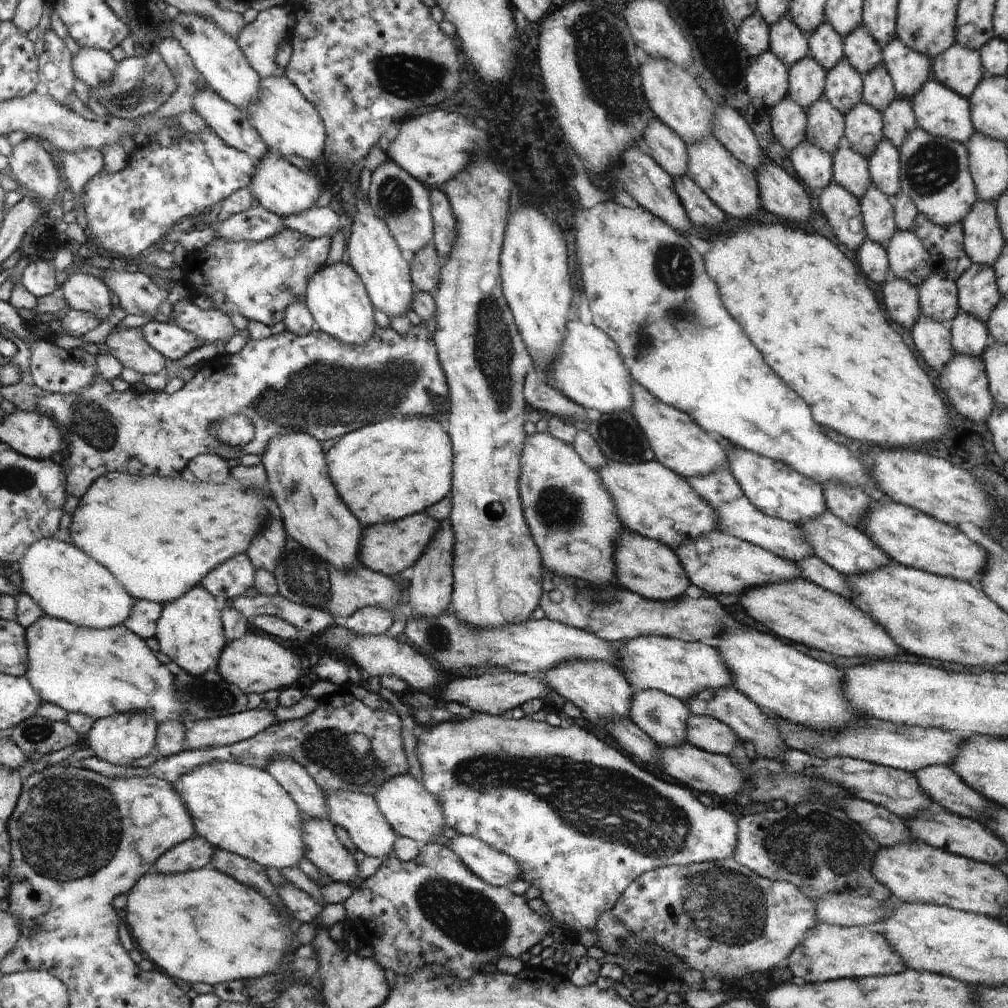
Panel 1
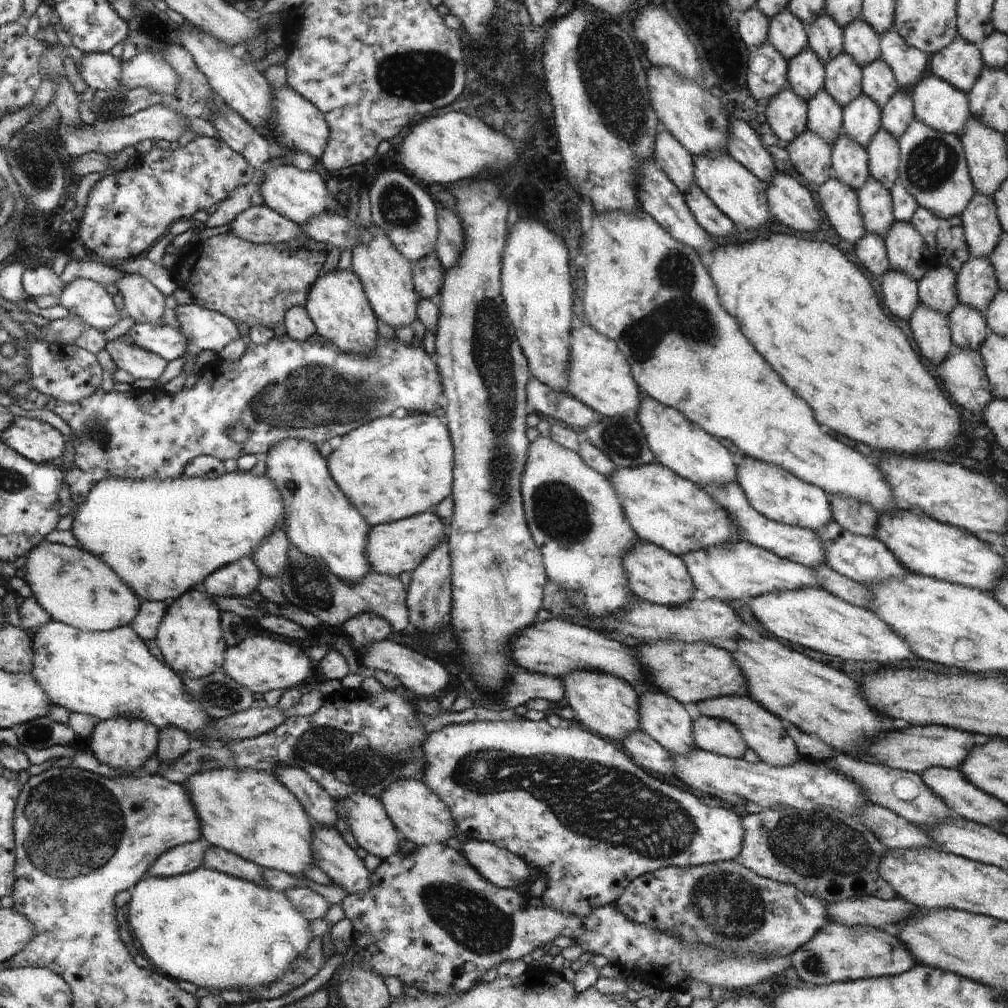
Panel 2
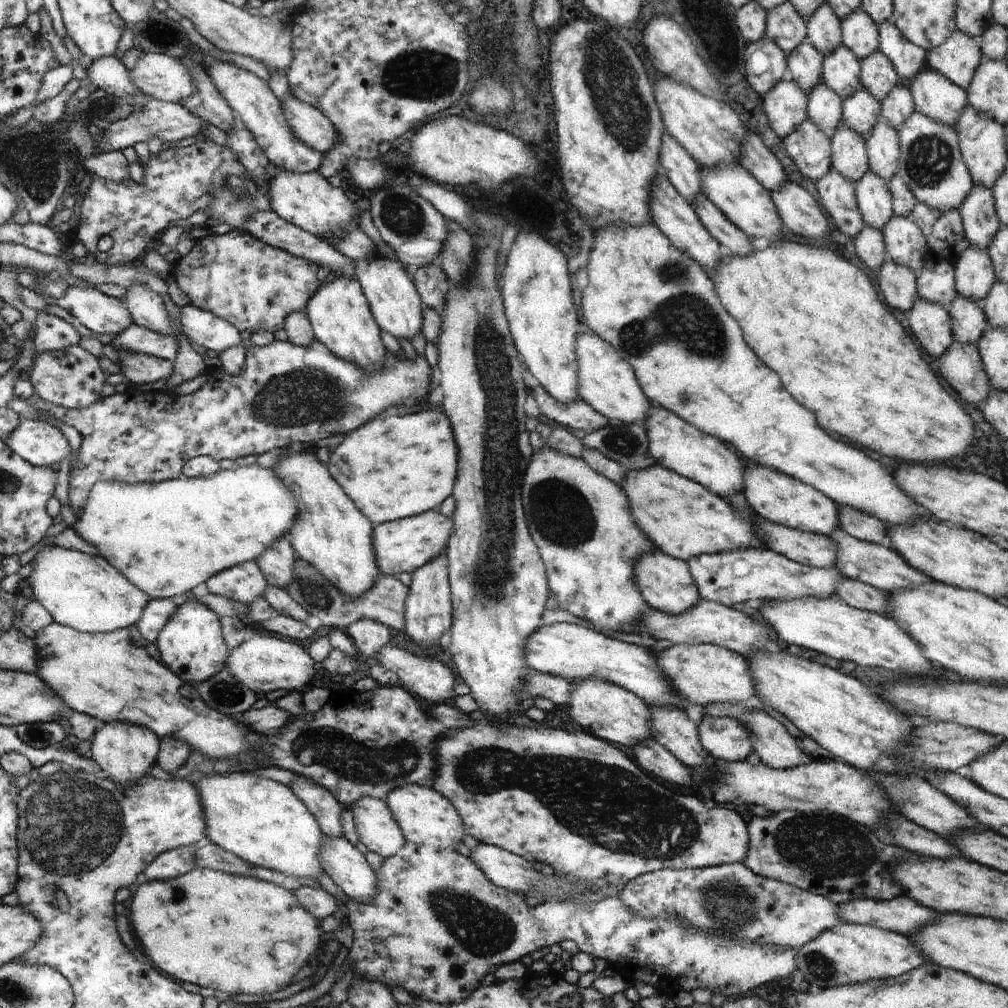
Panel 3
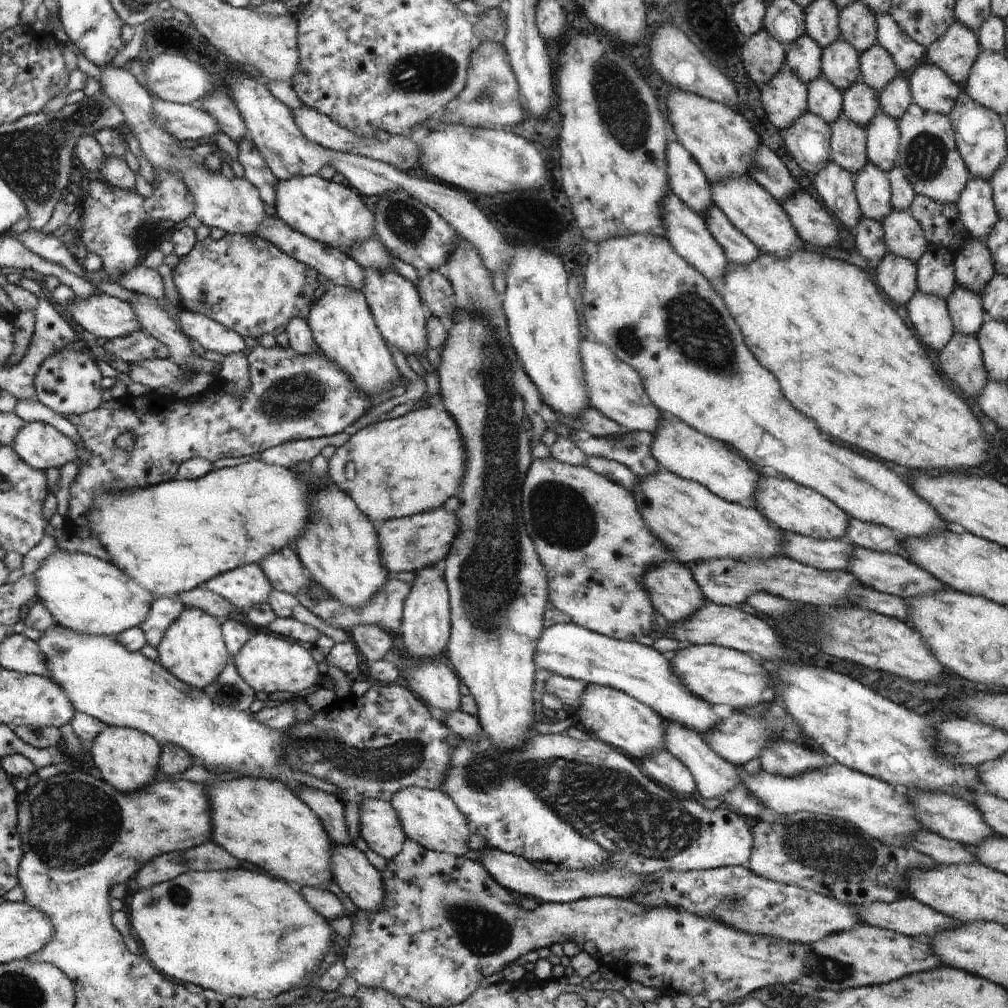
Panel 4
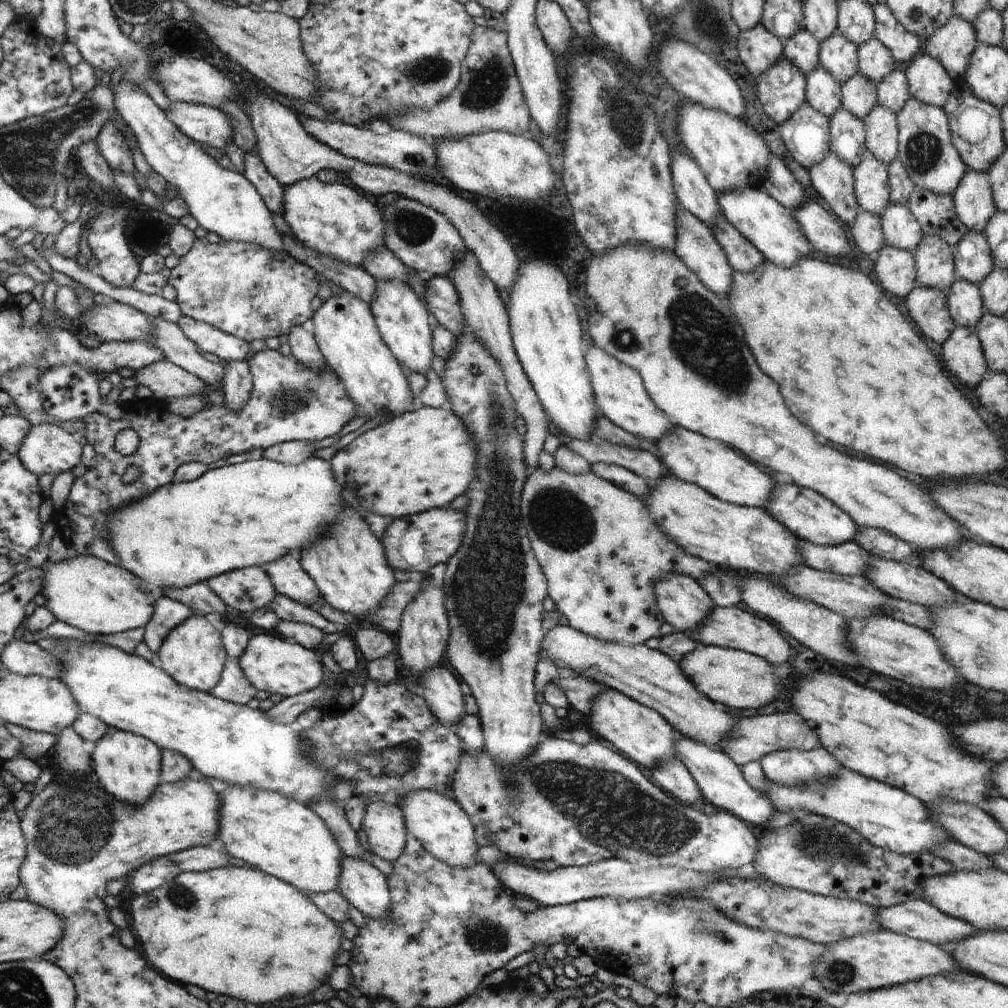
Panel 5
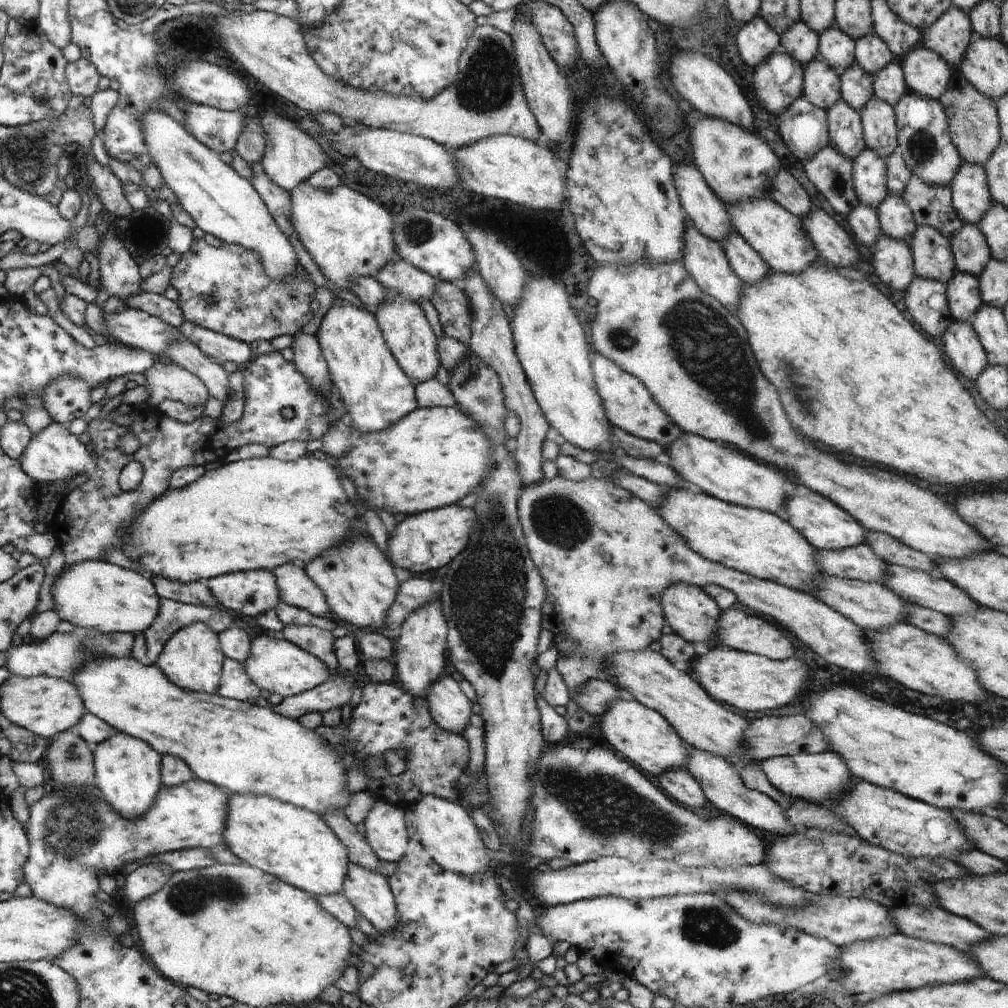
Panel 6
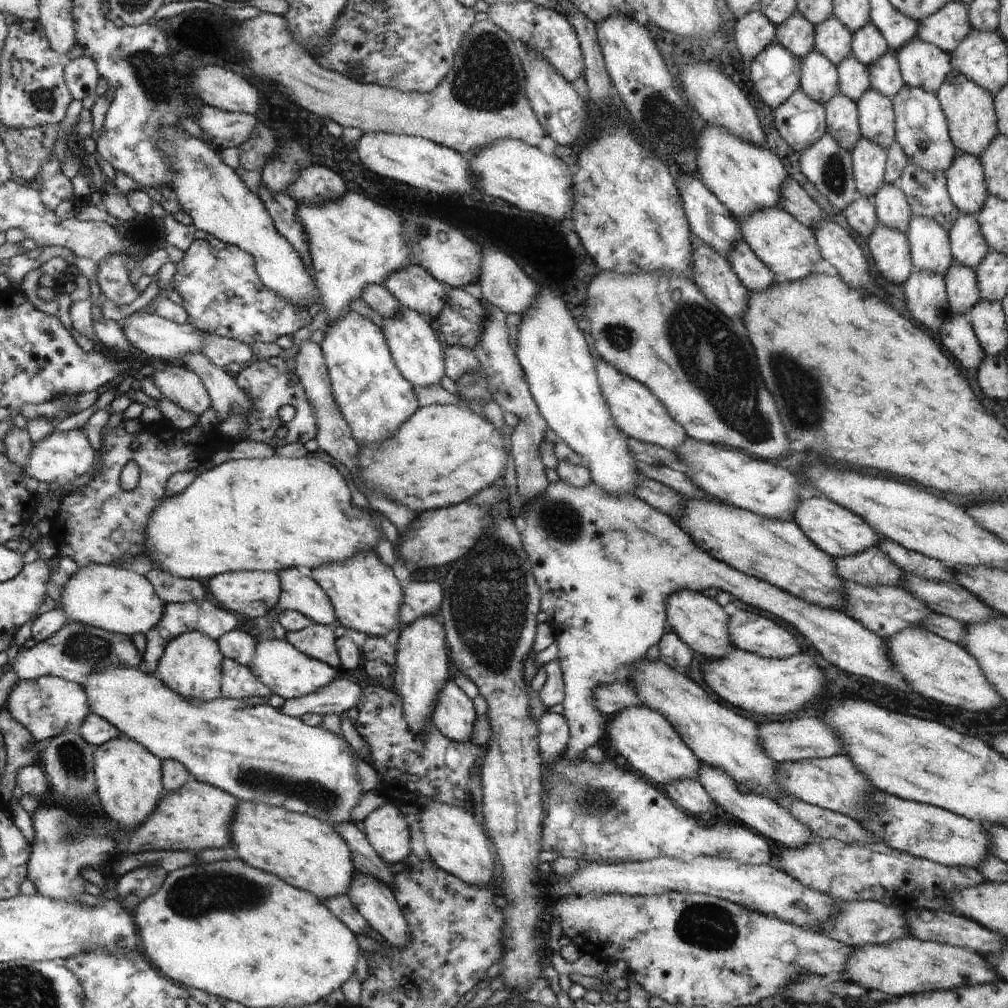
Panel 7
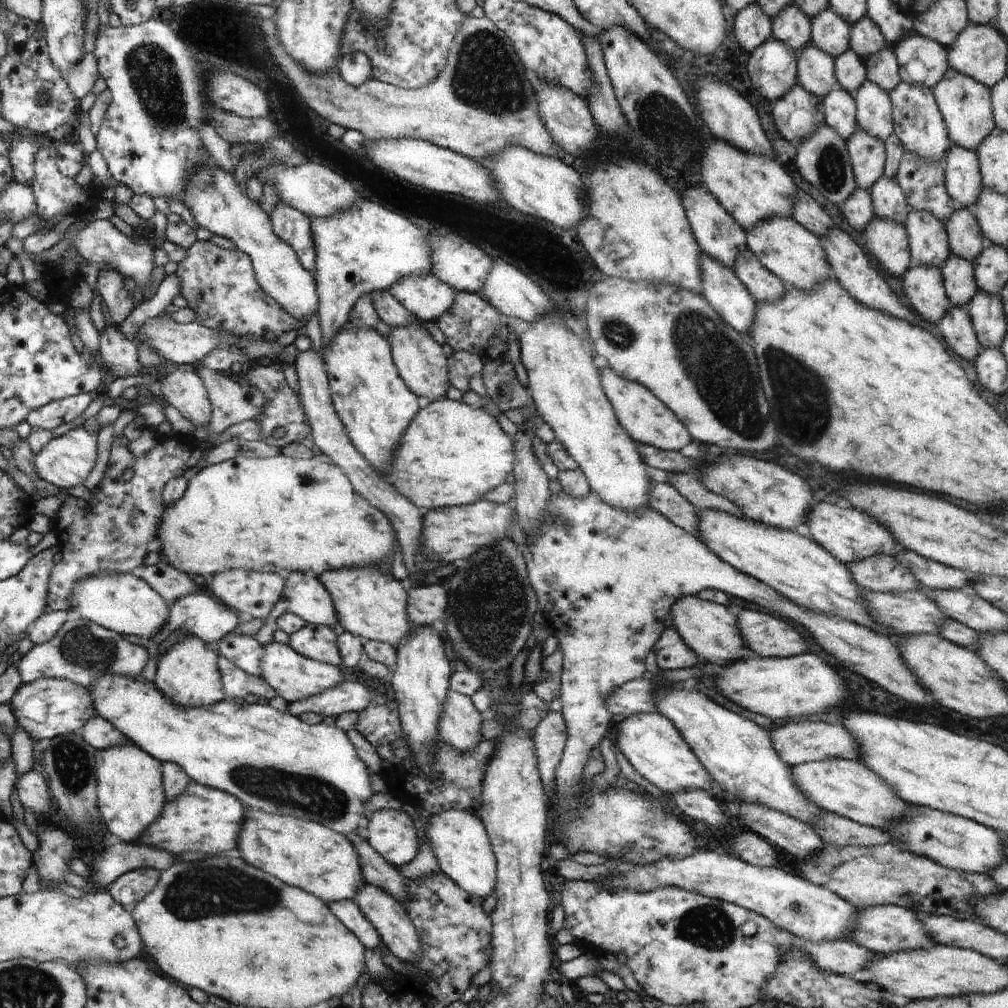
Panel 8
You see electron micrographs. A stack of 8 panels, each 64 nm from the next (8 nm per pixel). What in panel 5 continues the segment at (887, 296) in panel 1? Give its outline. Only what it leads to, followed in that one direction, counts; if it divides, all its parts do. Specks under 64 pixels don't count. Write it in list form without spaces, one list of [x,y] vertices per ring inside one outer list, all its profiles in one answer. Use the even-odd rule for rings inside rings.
[[[883,245],[874,260],[875,278],[888,297],[904,298],[914,287],[915,263],[908,252]]]

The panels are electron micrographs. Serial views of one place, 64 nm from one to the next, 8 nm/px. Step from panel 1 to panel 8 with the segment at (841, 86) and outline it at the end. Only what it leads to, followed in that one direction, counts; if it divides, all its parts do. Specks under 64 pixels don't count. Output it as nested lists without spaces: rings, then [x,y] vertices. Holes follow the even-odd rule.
[[[830,8],[810,20],[810,42],[834,59],[848,48],[850,26]]]

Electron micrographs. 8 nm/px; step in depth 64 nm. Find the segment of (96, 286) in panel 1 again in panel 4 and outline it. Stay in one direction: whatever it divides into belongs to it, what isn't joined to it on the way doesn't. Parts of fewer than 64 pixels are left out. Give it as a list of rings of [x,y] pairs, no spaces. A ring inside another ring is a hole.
[[[103,293],[87,298],[73,297],[66,306],[74,323],[97,338],[109,340],[140,329],[136,314],[128,302]]]

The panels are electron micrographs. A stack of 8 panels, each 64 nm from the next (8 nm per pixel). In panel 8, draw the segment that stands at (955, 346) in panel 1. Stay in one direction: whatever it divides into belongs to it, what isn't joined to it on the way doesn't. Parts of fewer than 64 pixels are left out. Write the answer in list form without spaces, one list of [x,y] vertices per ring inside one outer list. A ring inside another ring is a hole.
[[[950,252],[939,271],[947,300],[951,306],[963,308],[978,292],[971,262]]]

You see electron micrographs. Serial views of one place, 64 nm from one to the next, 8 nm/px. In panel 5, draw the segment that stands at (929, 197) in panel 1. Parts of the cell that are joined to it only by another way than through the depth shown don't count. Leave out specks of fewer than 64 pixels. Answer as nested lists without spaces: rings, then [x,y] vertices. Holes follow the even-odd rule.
[[[910,96],[896,114],[896,127],[896,159],[903,165],[909,180],[917,189],[951,197],[967,168],[951,142],[944,111],[921,104]]]

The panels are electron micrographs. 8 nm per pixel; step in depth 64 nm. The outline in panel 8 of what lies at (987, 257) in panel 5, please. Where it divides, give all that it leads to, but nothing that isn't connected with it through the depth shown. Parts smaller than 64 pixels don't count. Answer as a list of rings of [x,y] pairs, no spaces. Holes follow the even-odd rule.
[[[956,206],[943,226],[951,254],[973,262],[982,251],[985,238],[980,233],[971,209]]]

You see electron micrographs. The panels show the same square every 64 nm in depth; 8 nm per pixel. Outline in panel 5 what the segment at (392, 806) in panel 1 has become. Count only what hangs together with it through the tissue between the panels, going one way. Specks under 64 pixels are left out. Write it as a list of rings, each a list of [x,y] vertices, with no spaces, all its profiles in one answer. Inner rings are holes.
[[[419,789],[407,793],[395,805],[402,812],[406,832],[419,841],[421,848],[450,867],[468,867],[477,863],[474,856],[479,846],[473,841],[474,826],[451,797],[443,796],[438,792]]]

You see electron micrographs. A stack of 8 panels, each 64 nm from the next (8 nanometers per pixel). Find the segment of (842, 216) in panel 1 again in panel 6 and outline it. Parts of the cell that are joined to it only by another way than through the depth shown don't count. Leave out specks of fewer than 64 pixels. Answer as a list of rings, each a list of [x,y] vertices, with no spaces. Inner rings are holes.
[[[829,142],[815,156],[803,161],[802,169],[839,216],[846,217],[859,204],[852,185],[852,162],[843,158]]]

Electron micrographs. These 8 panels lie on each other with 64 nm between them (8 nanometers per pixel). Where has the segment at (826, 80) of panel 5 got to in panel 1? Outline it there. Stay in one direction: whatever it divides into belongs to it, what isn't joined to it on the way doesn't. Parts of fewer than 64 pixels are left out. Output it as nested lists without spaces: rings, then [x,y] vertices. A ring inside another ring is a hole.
[[[821,95],[807,110],[804,140],[831,155],[844,136],[843,115]]]

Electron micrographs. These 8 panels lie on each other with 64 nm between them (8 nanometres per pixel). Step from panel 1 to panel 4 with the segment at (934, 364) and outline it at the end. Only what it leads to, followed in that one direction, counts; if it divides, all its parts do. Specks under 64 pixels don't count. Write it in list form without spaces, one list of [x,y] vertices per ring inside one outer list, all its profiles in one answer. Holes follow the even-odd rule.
[[[917,291],[904,305],[919,340],[939,352],[954,335],[945,299]]]

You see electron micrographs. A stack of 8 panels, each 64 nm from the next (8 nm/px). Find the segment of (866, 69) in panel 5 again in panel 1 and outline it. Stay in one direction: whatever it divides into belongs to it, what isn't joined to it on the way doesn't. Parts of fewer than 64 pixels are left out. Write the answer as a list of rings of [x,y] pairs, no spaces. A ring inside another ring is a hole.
[[[882,64],[862,77],[862,102],[881,114],[897,98],[891,77]]]

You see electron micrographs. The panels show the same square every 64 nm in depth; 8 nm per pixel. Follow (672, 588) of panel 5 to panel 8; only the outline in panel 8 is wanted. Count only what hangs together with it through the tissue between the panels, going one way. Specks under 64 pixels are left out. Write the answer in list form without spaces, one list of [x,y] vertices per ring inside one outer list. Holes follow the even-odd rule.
[[[697,595],[679,597],[670,603],[669,611],[670,626],[677,631],[687,648],[705,660],[705,667],[717,668],[717,666],[739,660],[739,657],[756,655],[743,644],[739,636],[735,626],[735,611],[723,605],[701,600]]]

